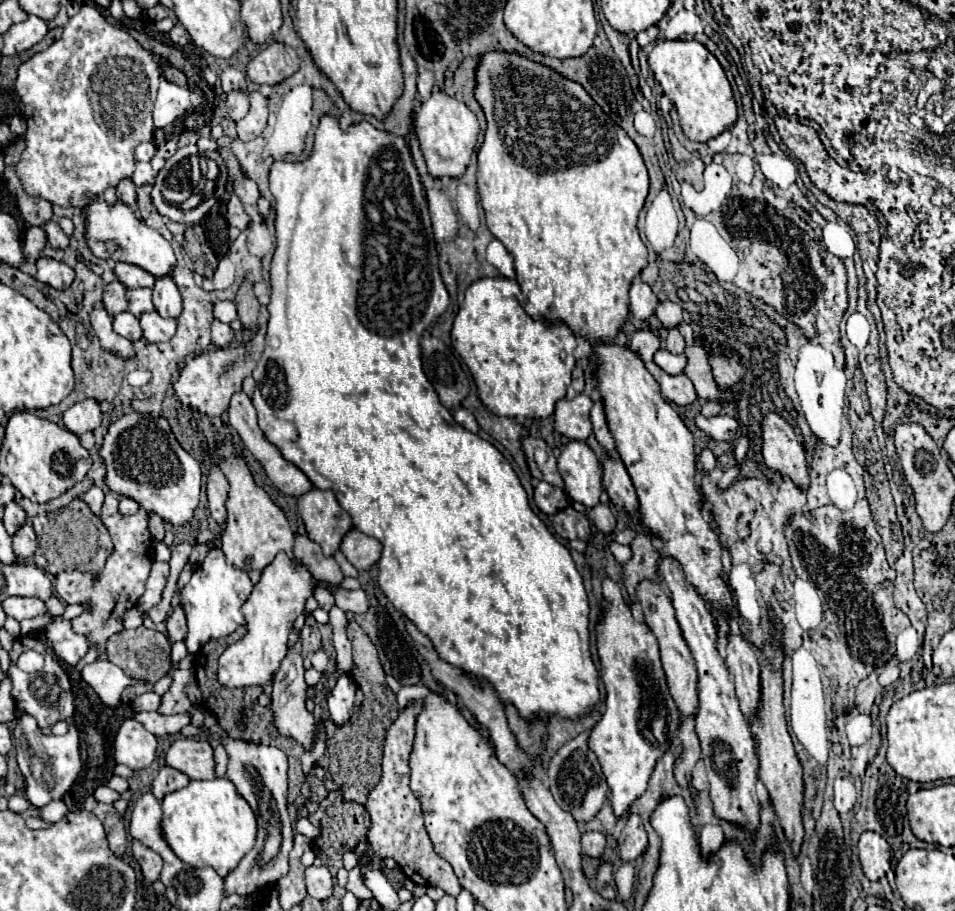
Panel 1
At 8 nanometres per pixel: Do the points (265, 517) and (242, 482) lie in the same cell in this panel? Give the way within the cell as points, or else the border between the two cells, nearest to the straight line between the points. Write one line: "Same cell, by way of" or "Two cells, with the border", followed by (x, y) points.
Same cell, by way of (246, 503)

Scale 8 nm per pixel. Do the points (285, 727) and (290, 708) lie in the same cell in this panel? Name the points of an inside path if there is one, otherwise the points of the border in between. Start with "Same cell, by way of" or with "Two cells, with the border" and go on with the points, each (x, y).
Same cell, by way of (285, 718)

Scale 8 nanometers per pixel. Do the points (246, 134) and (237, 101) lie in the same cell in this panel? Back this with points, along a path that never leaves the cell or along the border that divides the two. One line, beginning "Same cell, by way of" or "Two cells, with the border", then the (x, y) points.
Two cells, with the border (236, 123), (242, 120), (242, 118), (246, 116), (248, 110), (250, 109), (248, 95)

